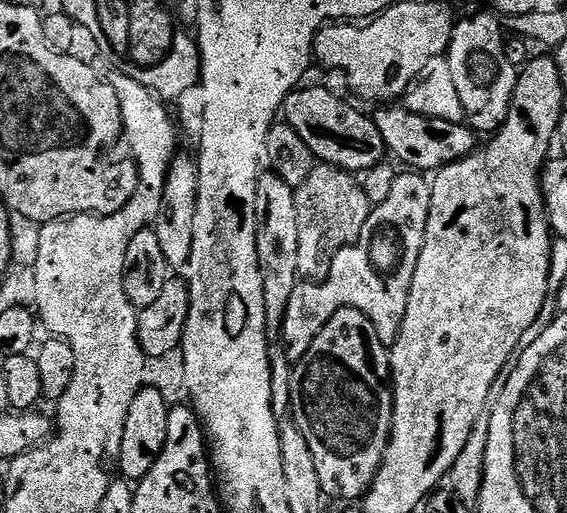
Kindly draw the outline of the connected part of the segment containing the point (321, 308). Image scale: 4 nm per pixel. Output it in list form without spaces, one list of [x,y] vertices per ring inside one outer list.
[[[403,172],[394,178],[386,201],[372,208],[358,241],[335,256],[326,278],[318,283],[304,280],[293,291],[281,334],[292,362],[306,355],[325,323],[342,309],[360,309],[370,317],[387,346],[399,338],[431,214],[431,181],[422,172]]]

